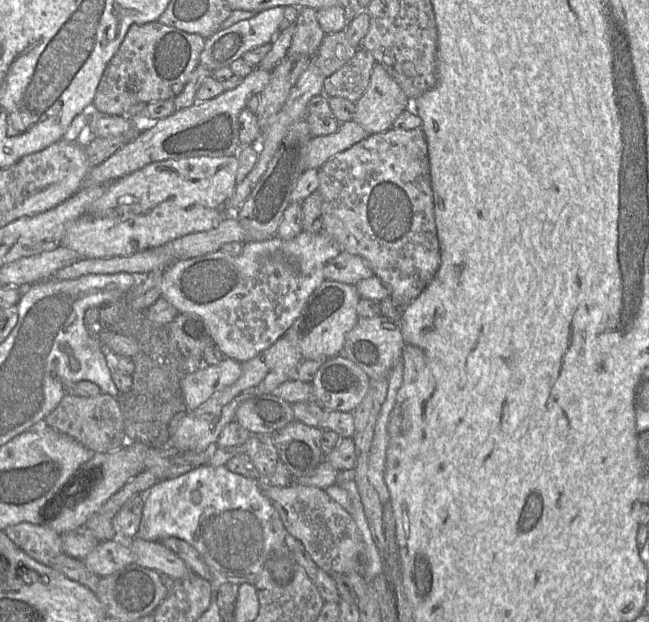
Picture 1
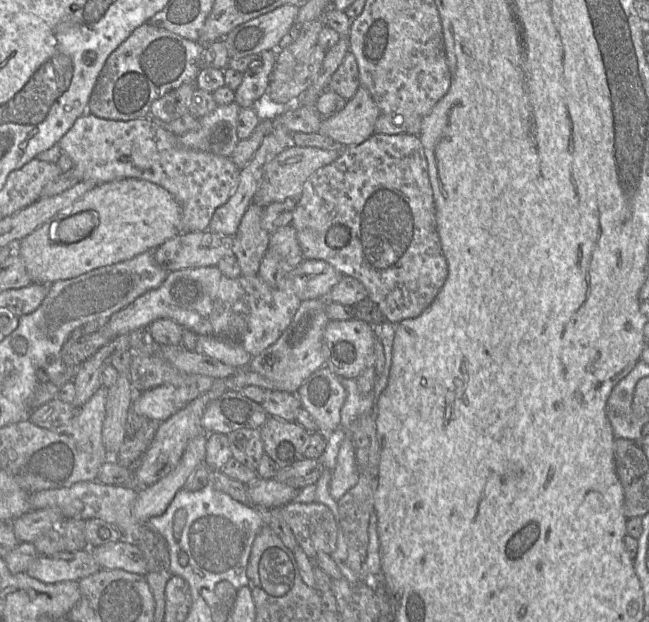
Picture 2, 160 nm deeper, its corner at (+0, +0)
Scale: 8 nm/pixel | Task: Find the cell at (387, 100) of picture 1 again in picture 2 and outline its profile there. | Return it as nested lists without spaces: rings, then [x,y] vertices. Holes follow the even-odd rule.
[[[360,87],[341,111],[322,119],[317,133],[343,147],[358,145],[374,134],[374,125],[380,115],[369,92]]]

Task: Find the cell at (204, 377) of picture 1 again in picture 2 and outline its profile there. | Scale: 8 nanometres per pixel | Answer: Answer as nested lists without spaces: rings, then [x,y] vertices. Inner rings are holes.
[[[172,385],[149,389],[134,397],[131,409],[139,415],[162,423],[179,410],[175,404],[175,392]]]

